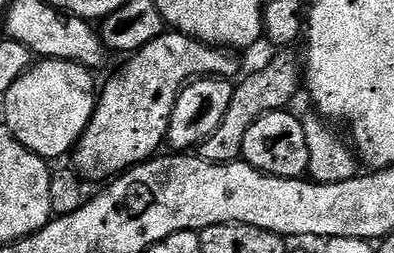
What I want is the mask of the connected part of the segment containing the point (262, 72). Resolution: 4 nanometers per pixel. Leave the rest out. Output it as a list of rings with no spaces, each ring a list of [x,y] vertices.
[[[286,49],[275,54],[278,56],[271,63],[264,64],[259,71],[252,72],[246,80],[243,78],[235,86],[232,101],[228,105],[228,113],[224,113],[224,121],[220,121],[220,129],[216,129],[216,133],[212,133],[212,137],[208,137],[208,141],[204,141],[201,147],[197,148],[198,158],[209,163],[239,162],[242,159],[244,133],[252,129],[255,121],[268,113],[291,106],[289,103],[297,97],[298,87],[300,91],[304,83],[304,67],[299,56],[297,59],[294,53],[293,50]]]

